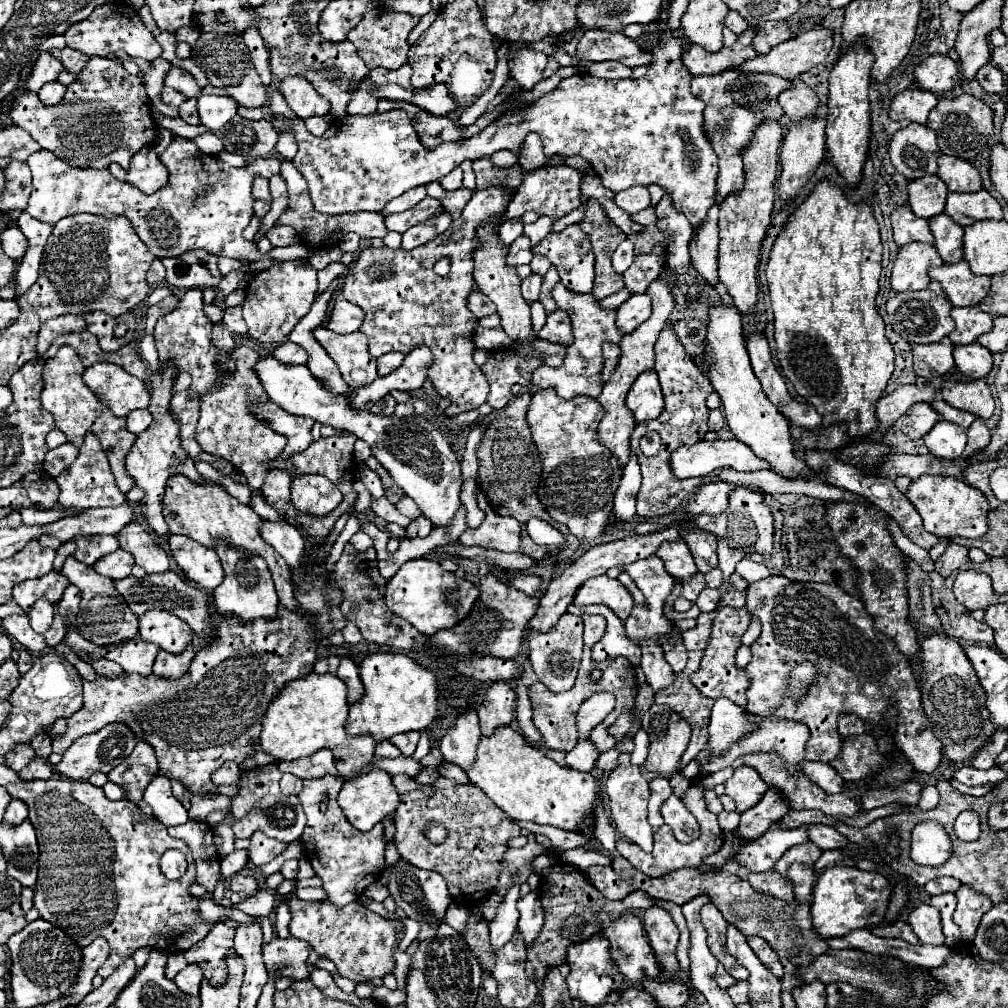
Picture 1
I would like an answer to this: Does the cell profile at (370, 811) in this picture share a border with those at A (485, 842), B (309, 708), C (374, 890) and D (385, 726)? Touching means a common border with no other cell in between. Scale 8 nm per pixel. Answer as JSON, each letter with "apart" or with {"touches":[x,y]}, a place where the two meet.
{"A":{"touches":[397,805]},"B":{"touches":[352,778]},"C":"apart","D":"apart"}

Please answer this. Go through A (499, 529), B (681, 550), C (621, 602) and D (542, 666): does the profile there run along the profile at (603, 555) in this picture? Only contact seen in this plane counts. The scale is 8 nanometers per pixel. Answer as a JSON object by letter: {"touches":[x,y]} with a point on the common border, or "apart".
{"A":"apart","B":{"touches":[665,541]},"C":{"touches":[584,582]},"D":{"touches":[550,628]}}

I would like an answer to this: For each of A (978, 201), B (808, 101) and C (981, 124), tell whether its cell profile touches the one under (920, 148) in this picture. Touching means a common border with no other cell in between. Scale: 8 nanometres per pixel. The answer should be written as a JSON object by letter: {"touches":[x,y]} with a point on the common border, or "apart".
{"A":"apart","B":"apart","C":{"touches":[935,137]}}

